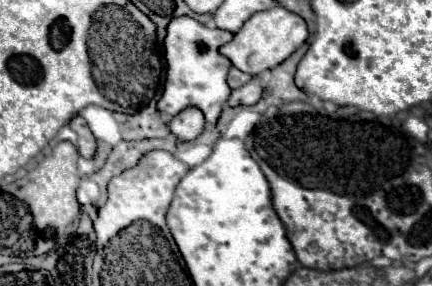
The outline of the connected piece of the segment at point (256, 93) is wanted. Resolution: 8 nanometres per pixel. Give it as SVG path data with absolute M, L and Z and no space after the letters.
M253 77L249 83L245 83L243 87L235 89L227 103L231 107L237 107L237 105L255 105L261 99L261 93L263 93L263 87L261 87L259 77Z

